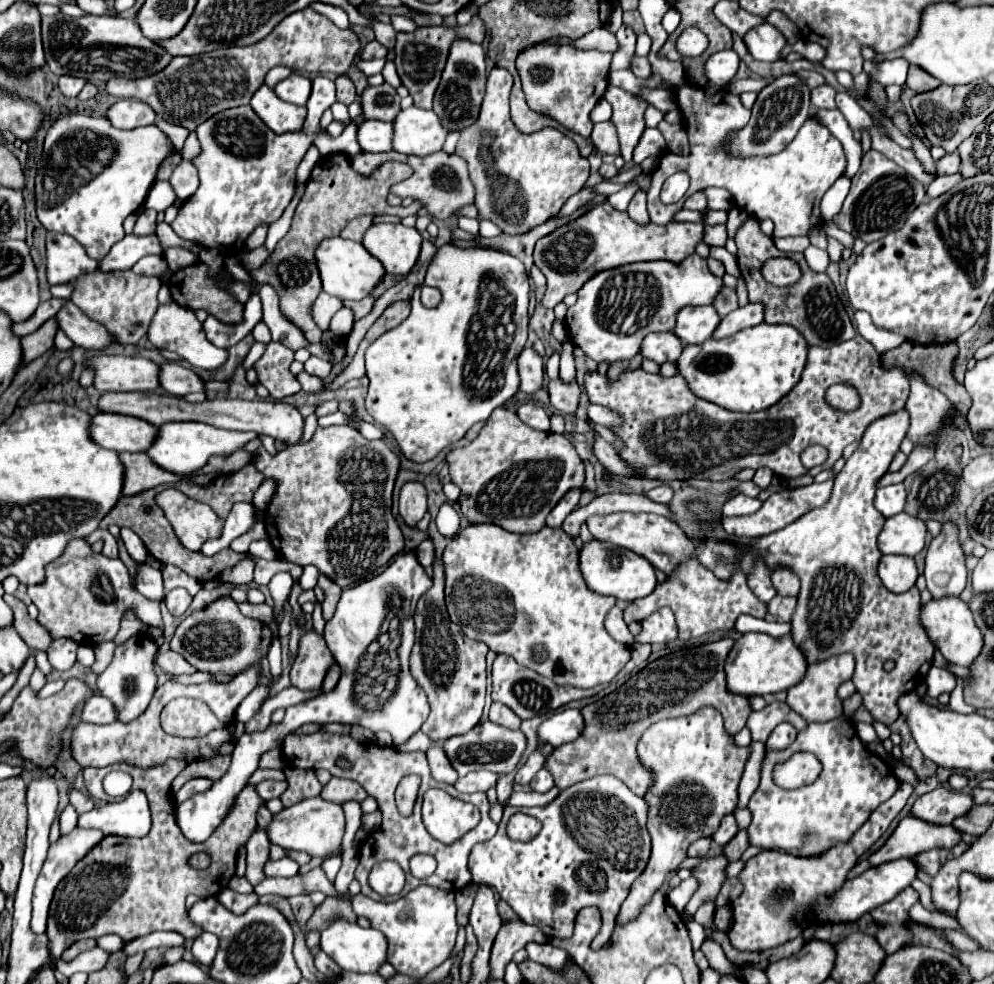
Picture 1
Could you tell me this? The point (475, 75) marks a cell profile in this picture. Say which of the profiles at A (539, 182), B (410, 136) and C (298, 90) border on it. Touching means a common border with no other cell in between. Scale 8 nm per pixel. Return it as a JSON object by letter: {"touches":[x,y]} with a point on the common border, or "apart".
{"A":{"touches":[481,101]},"B":{"touches":[440,120]},"C":"apart"}

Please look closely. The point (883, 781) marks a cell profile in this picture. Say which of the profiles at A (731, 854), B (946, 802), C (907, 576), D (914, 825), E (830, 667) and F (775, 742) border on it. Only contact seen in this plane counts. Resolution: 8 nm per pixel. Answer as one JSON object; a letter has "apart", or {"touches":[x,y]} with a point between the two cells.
{"A":{"touches":[747,837]},"B":"apart","C":"apart","D":"apart","E":{"touches":[826,720]},"F":{"touches":[785,747]}}

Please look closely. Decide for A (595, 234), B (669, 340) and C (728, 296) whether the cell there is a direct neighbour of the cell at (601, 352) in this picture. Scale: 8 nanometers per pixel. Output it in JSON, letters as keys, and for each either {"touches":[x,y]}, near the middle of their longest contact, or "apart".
{"A":{"touches":[634,262]},"B":{"touches":[652,332]},"C":{"touches":[717,295]}}

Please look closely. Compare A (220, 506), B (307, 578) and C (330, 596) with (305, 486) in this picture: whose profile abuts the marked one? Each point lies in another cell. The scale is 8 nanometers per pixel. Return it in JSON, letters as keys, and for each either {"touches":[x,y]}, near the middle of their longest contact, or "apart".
{"A":{"touches":[258,470]},"B":{"touches":[314,565]},"C":{"touches":[331,579]}}

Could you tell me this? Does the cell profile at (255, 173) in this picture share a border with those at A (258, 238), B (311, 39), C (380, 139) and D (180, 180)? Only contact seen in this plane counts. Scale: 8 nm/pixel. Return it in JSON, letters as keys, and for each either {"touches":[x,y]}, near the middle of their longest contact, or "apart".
{"A":{"touches":[253,231]},"B":{"touches":[218,112]},"C":{"touches":[357,138]},"D":{"touches":[199,180]}}

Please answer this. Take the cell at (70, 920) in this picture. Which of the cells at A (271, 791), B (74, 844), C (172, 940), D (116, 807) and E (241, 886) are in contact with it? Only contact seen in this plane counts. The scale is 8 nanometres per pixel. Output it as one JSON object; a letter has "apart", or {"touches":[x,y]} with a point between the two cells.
{"A":{"touches":[259,795]},"B":{"touches":[64,878]},"C":{"touches":[157,931]},"D":{"touches":[150,818]},"E":{"touches":[230,879]}}

